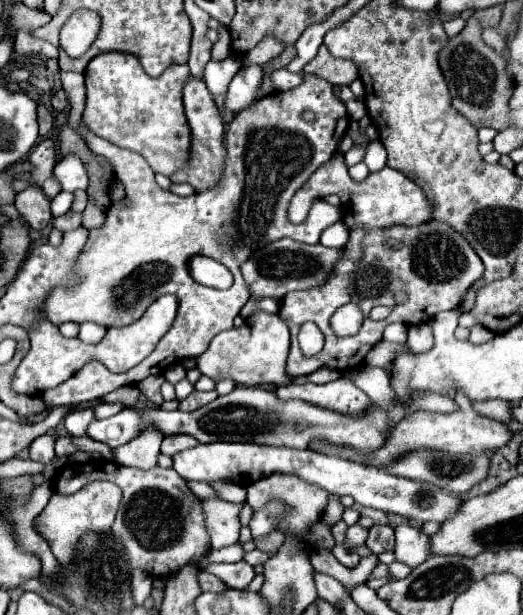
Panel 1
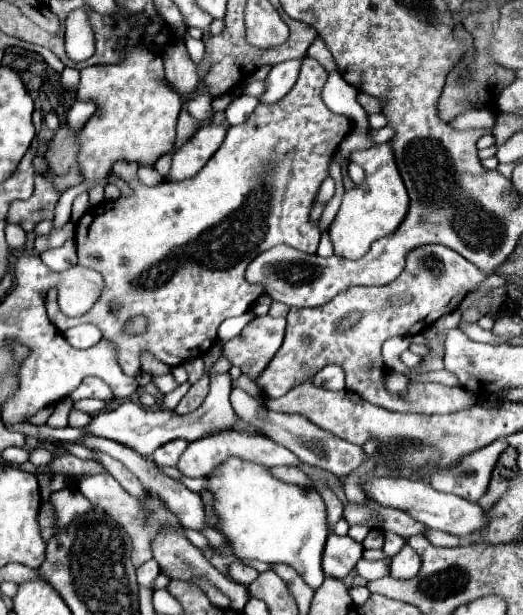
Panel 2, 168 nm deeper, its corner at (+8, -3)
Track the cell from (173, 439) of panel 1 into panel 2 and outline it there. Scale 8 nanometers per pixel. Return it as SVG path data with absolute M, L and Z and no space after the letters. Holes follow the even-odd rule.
M175 439L175 441L169 441L169 443L165 443L163 447L159 447L159 449L155 449L153 451L153 461L159 465L159 467L163 467L163 465L169 465L169 467L175 467L177 463L179 463L179 457L183 455L183 451L187 449L187 441L183 441L183 439Z

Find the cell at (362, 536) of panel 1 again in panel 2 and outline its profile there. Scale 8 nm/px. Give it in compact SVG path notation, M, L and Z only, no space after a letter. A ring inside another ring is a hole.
M331 533L327 537L327 545L323 551L323 571L327 577L337 577L343 579L355 563L363 555L363 545L353 541L351 537L339 537Z

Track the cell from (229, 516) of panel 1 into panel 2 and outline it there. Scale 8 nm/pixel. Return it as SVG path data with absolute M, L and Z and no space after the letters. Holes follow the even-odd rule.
M85 435L85 437L81 437L81 439L77 439L75 443L79 443L79 445L85 445L87 449L95 449L95 451L103 451L103 453L107 453L107 455L111 455L113 459L117 459L117 461L121 461L141 483L143 483L143 487L147 489L147 493L151 493L151 495L155 495L155 497L159 497L159 499L163 499L163 505L167 507L167 509L171 509L173 511L173 515L179 519L179 523L183 525L183 527L189 527L189 529L195 529L195 531L201 531L203 527L207 527L205 525L205 511L203 511L203 501L201 501L201 497L199 497L199 493L193 493L193 491L189 491L185 485L181 485L179 481L175 481L175 479L171 479L171 477L167 477L151 459L147 459L147 457L143 457L143 455L139 455L137 451L131 451L131 447L127 447L127 445L123 445L123 443L115 443L115 441L111 441L111 439L103 439L103 437L93 437L93 435Z

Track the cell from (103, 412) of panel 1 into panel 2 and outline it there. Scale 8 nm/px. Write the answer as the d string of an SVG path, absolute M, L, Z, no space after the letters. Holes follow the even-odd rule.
M71 409L71 413L69 413L69 425L71 425L71 427L85 427L85 425L89 425L89 423L91 423L91 415L89 415L89 413Z

